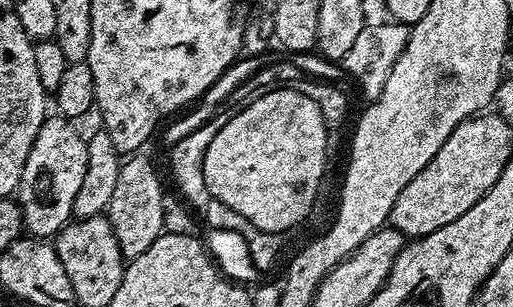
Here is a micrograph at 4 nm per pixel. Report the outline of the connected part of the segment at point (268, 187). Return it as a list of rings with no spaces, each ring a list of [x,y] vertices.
[[[272,89],[237,113],[237,117],[228,121],[221,133],[213,137],[205,153],[205,185],[216,204],[245,217],[262,233],[287,231],[310,213],[319,195],[323,170],[327,167],[327,147],[327,125],[316,103],[294,89]]]

